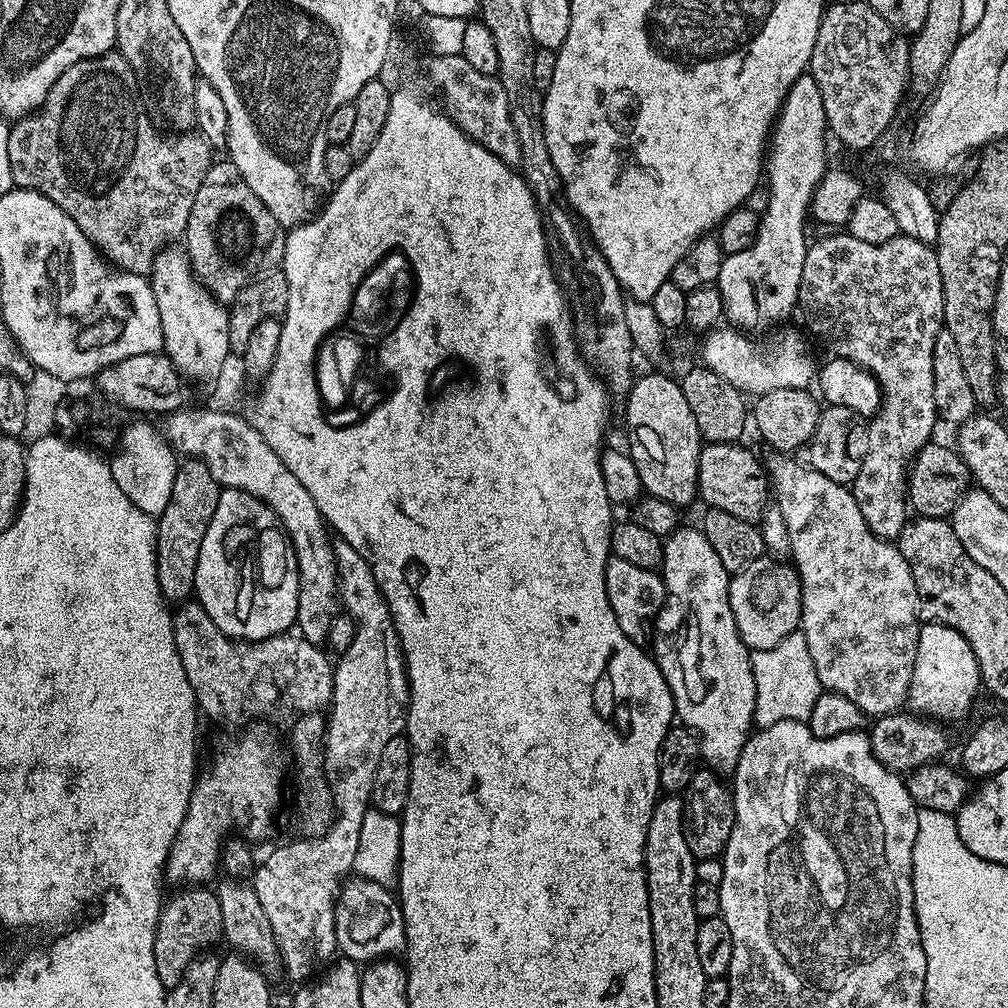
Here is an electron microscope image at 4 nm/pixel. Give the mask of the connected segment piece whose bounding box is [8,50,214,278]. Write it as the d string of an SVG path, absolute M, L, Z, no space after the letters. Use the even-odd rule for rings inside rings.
M113 50L89 60L80 60L74 66L67 68L58 78L58 82L54 82L50 94L46 94L39 110L22 117L9 127L8 153L10 154L10 174L15 187L28 188L32 192L50 198L50 202L54 202L54 206L62 209L72 219L74 226L82 230L85 238L95 246L97 252L108 261L109 265L115 266L119 271L133 272L135 276L144 278L151 273L156 255L164 251L169 242L179 241L184 231L188 229L190 210L194 210L194 198L198 198L198 186L202 186L202 178L206 178L209 168L214 163L214 157L212 157L214 150L204 141L203 136L192 130L172 134L172 137L167 140L152 125L152 120L148 117L143 102L140 101L140 92L142 96L142 88L137 81L135 70L119 51Z

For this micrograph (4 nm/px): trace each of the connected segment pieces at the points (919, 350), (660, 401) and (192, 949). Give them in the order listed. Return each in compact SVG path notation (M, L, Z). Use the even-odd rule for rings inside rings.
M841 234L841 236L824 236L820 241L809 243L806 262L802 262L802 282L798 297L798 312L804 315L804 324L825 344L833 348L835 355L842 360L854 362L860 368L865 368L878 382L880 387L880 409L875 416L868 420L868 449L862 462L862 470L852 479L851 489L854 494L854 502L858 502L858 510L862 510L862 518L866 518L866 526L872 531L872 535L879 540L889 542L899 541L905 524L910 519L910 505L908 503L908 474L910 465L917 454L921 452L933 439L932 431L938 425L936 407L934 406L934 338L944 328L944 295L942 294L942 274L938 270L938 258L933 245L923 244L906 235L890 238L890 242L875 244L874 242L862 242L858 238Z
M648 372L645 376L637 375L632 381L632 389L626 397L628 403L628 446L626 452L637 467L641 486L648 496L662 498L662 502L670 502L677 506L685 506L698 496L698 458L702 447L702 439L694 411L690 408L681 388L679 379L671 380L660 372Z
M188 886L185 892L177 894L173 900L165 899L160 909L160 917L156 923L154 934L154 967L158 969L161 989L167 990L182 982L182 974L186 974L186 966L205 951L207 944L212 944L222 936L222 906L215 891L208 886Z

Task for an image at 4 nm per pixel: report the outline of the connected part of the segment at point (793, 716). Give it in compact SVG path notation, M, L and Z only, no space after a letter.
M797 630L786 634L778 646L770 650L752 652L752 673L754 674L754 724L757 729L774 726L774 722L803 720L810 718L814 702L818 702L820 679L814 670L814 658L810 658L810 646L806 646L803 632Z

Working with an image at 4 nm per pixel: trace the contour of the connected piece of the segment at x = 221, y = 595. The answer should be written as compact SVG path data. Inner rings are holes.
M225 488L221 491L214 518L210 518L206 538L202 538L202 546L198 550L194 596L202 610L210 614L210 622L214 622L214 626L218 626L218 630L231 640L265 640L285 635L295 625L298 614L296 551L270 506L242 490Z

